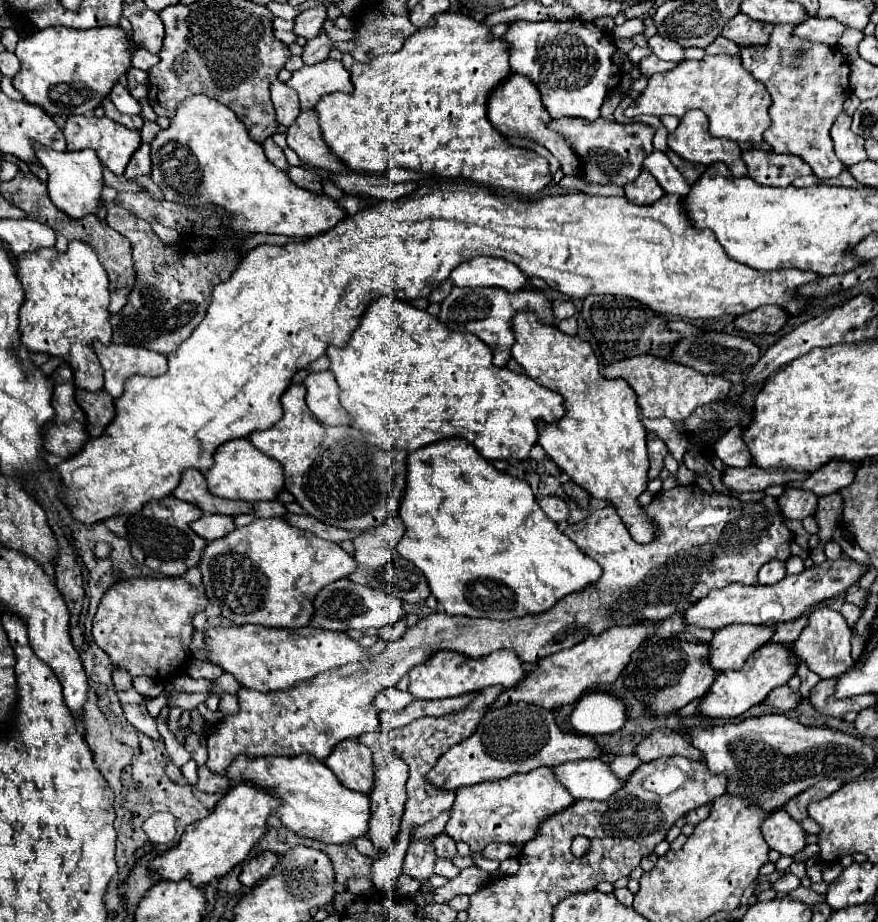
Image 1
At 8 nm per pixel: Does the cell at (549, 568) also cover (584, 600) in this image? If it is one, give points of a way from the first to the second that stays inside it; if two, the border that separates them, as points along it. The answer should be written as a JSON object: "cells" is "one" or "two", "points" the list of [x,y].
{"cells":"two","points":[[552,608],[565,597],[590,587],[601,578]]}

